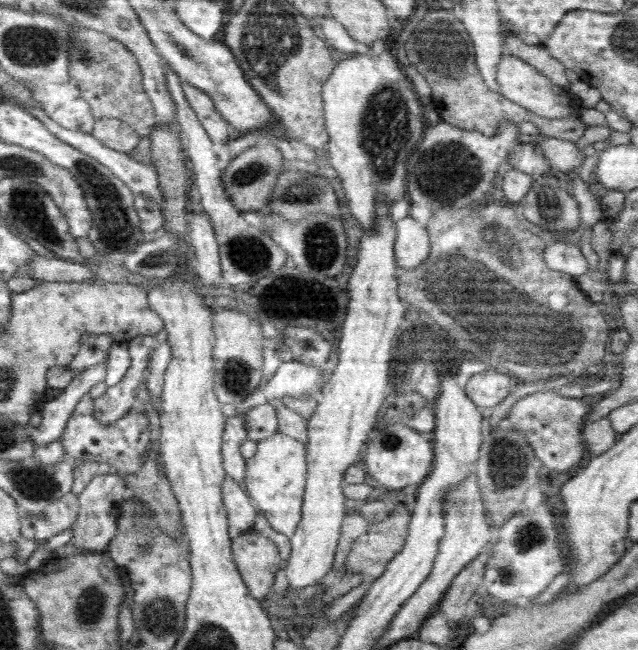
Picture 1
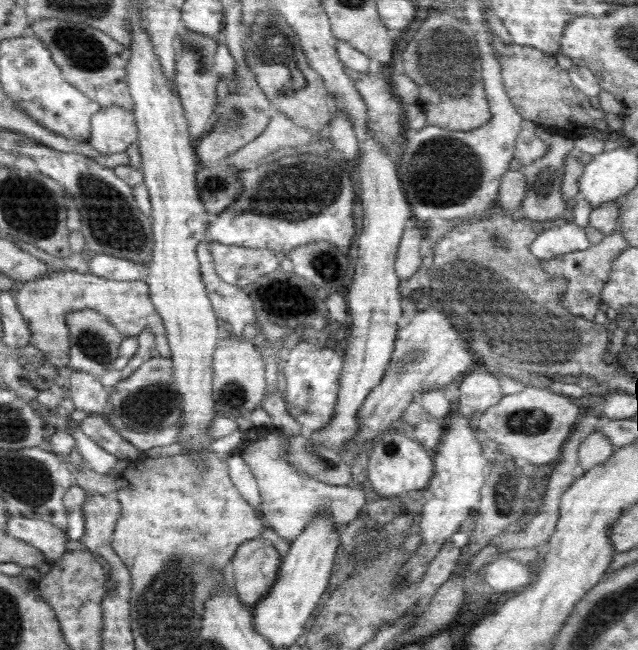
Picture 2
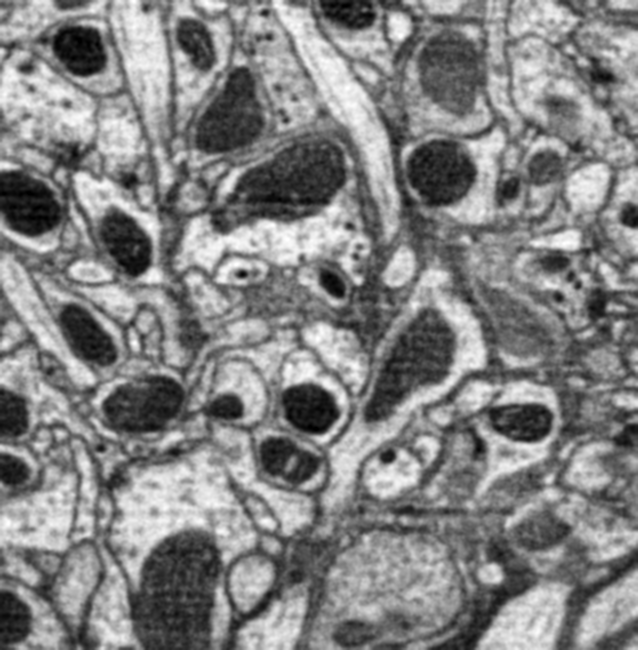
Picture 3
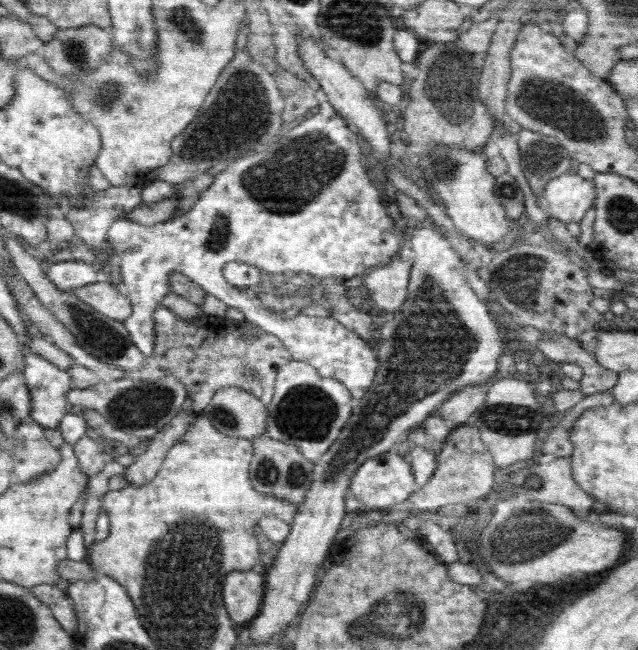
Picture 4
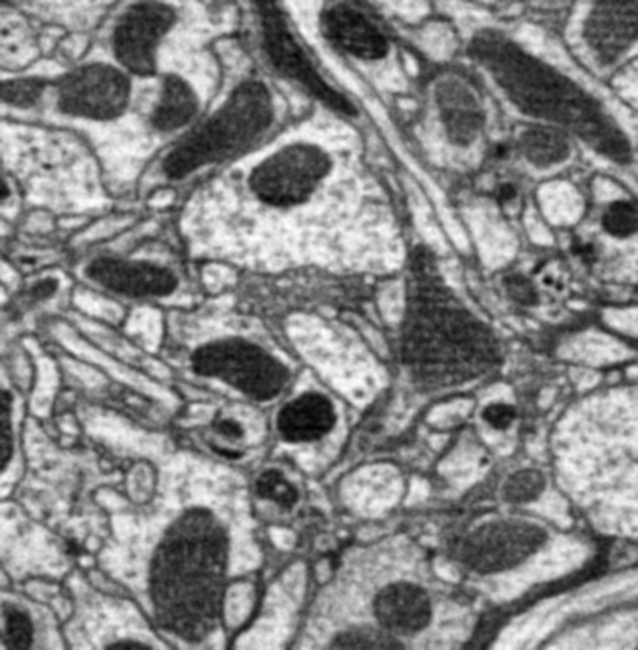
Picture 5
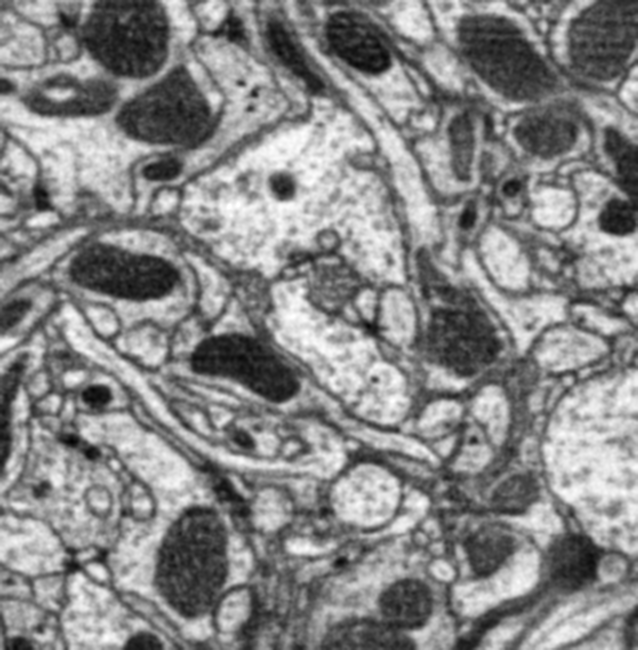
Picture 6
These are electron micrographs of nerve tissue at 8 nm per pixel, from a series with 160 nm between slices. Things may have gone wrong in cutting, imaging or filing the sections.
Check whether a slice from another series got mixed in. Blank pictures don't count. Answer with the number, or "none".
none

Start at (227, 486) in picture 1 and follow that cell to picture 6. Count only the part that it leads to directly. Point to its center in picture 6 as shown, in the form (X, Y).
(184, 560)

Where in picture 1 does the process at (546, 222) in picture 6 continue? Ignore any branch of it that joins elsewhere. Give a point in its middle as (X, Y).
(624, 167)

